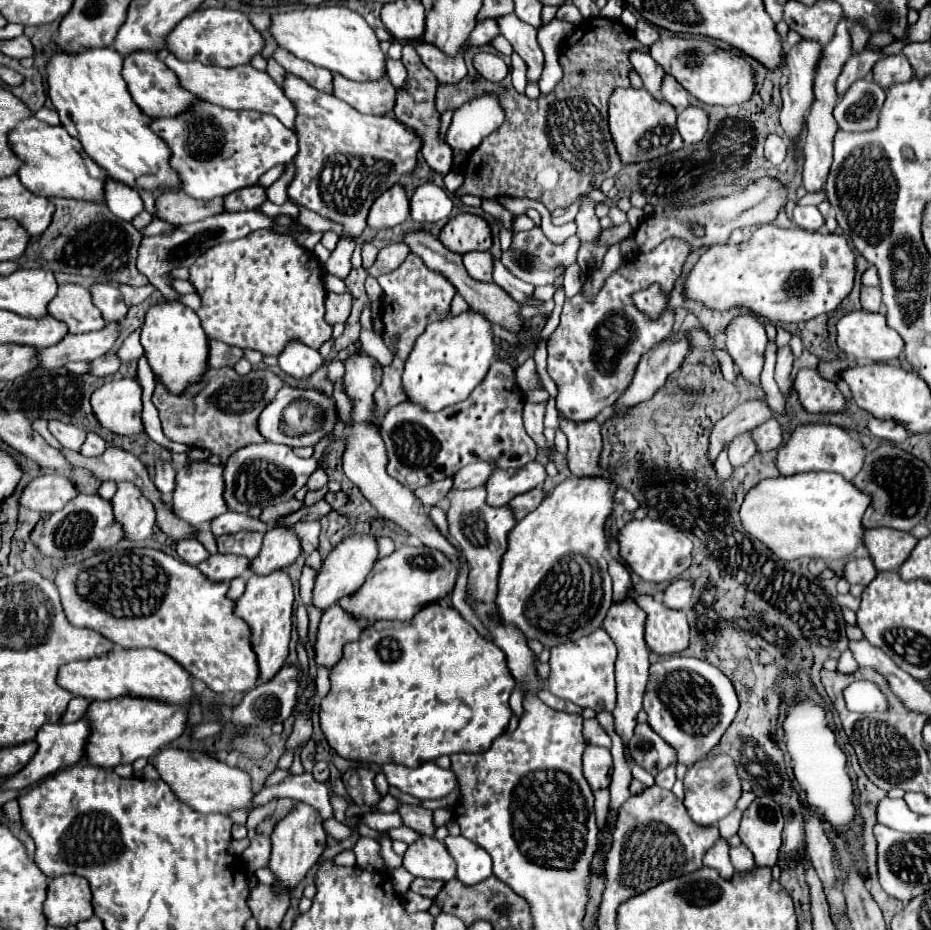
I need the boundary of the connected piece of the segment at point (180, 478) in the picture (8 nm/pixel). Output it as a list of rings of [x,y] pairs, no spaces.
[[[193,462],[189,466],[183,466],[177,470],[177,488],[173,492],[173,512],[189,522],[195,528],[207,526],[213,518],[227,512],[227,504],[223,498],[223,464],[211,464],[211,462]]]

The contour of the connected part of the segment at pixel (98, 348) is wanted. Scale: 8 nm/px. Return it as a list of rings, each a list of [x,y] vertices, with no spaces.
[[[107,322],[105,328],[85,334],[69,334],[65,340],[61,340],[55,346],[49,346],[41,352],[39,360],[43,368],[59,368],[67,362],[91,362],[95,358],[101,358],[107,354],[115,340],[119,338],[121,324],[119,322]]]

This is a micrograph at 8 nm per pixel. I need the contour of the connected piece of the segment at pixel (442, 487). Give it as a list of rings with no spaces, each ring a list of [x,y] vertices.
[[[445,478],[441,482],[433,482],[429,486],[417,488],[413,494],[421,500],[423,506],[431,508],[431,506],[437,506],[447,496],[447,492],[451,490],[451,486],[453,486],[453,478]]]

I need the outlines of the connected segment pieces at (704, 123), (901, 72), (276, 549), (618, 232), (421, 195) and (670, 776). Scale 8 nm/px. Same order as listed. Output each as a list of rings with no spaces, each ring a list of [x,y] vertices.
[[[687,106],[677,116],[677,130],[683,136],[685,144],[697,144],[703,140],[709,126],[709,116],[703,108]]]
[[[903,54],[881,58],[873,66],[873,80],[883,90],[889,90],[889,86],[899,84],[899,82],[907,82],[911,78],[913,78],[913,68],[909,66],[909,60]]]
[[[273,528],[263,536],[261,552],[251,560],[249,570],[257,576],[267,576],[293,564],[301,554],[301,542],[291,530]]]
[[[625,222],[625,224],[621,224],[621,226],[603,230],[603,232],[601,232],[601,242],[603,242],[603,244],[615,244],[615,242],[619,242],[621,238],[625,238],[629,232],[631,232],[631,224]]]
[[[427,182],[415,188],[409,206],[411,218],[415,218],[417,222],[439,222],[449,218],[453,202],[443,188]]]
[[[671,764],[671,766],[667,766],[663,772],[659,772],[659,774],[655,776],[655,784],[657,784],[659,788],[671,790],[673,784],[675,784],[675,764]]]

